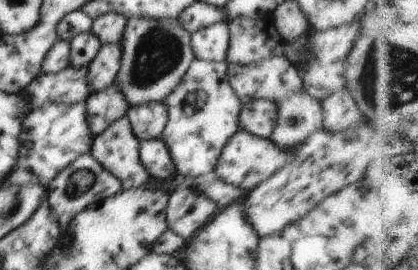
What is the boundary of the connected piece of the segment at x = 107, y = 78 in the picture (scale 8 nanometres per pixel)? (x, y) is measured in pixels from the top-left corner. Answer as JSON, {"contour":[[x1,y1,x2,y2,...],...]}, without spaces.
{"contour":[[119,43,101,45,96,57,87,66,88,81,92,89,88,97,92,97,94,93,106,91,113,84,116,73,120,69,120,61,122,61,122,47]]}

